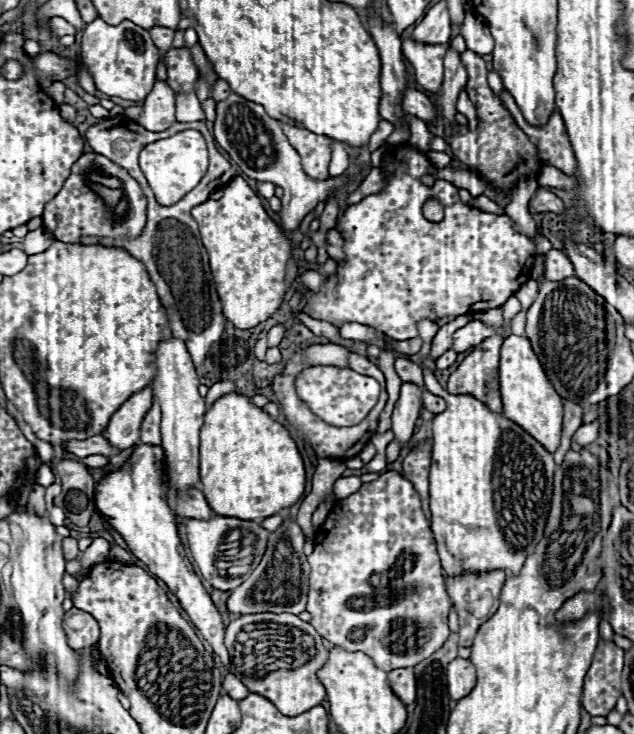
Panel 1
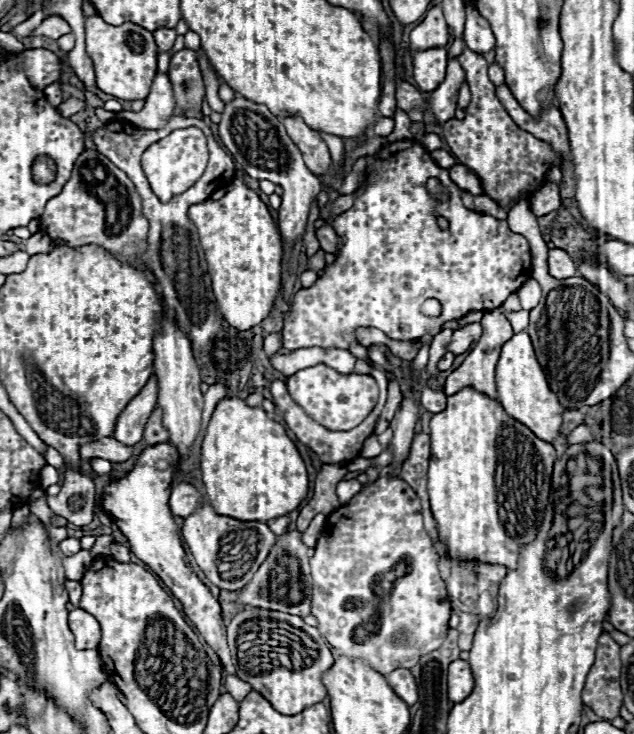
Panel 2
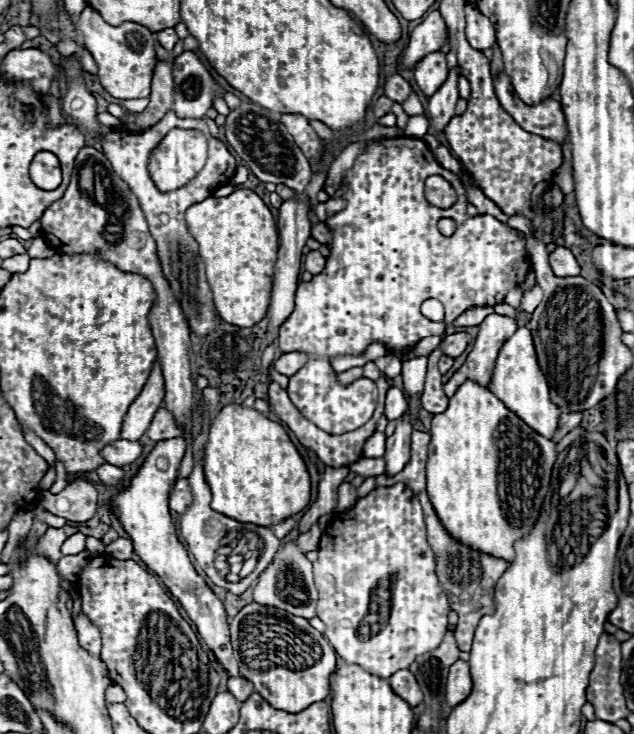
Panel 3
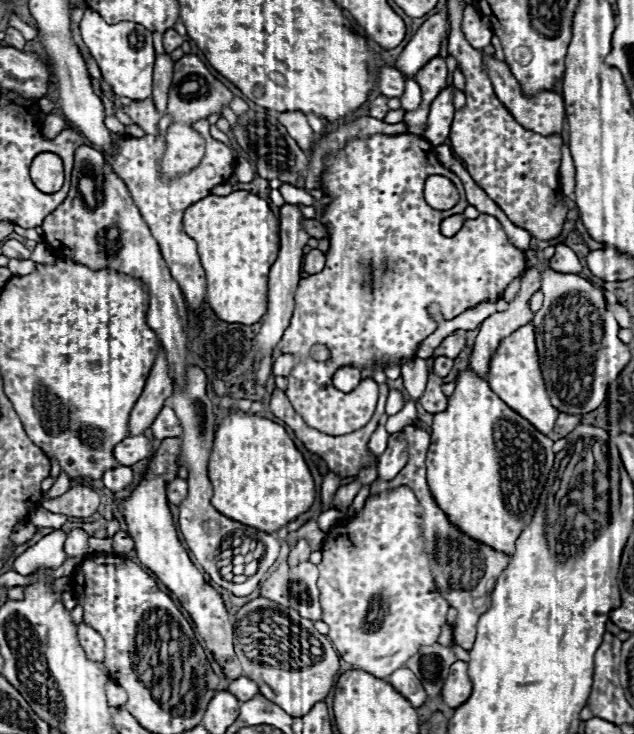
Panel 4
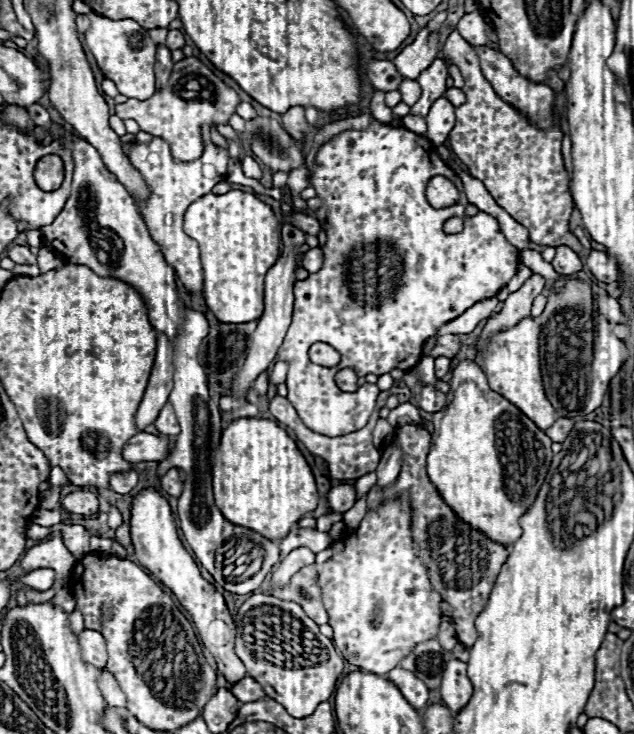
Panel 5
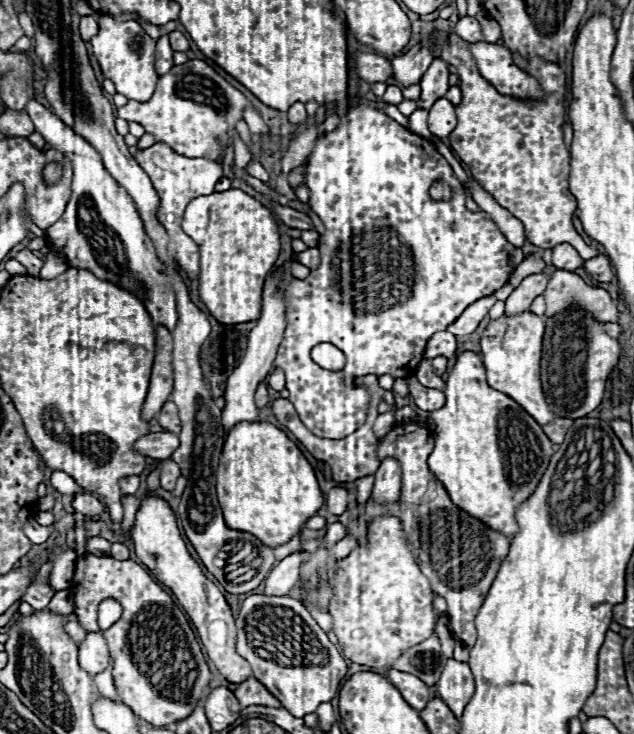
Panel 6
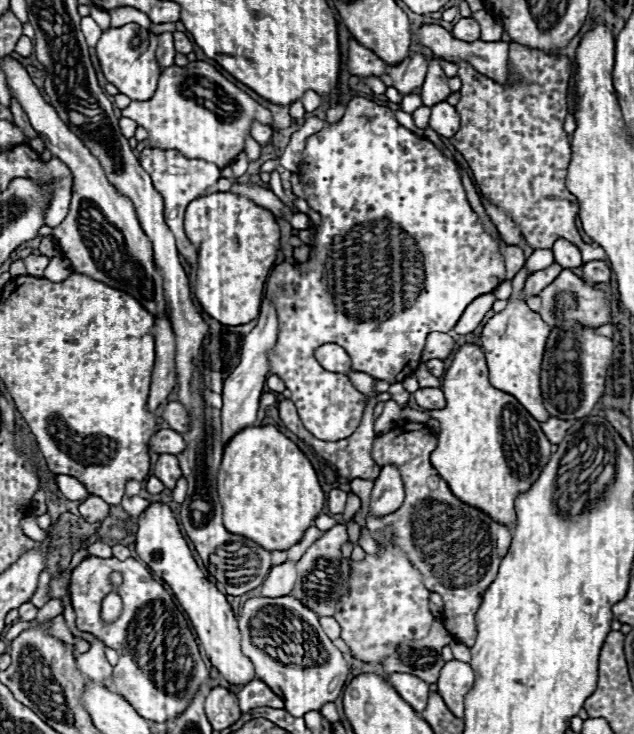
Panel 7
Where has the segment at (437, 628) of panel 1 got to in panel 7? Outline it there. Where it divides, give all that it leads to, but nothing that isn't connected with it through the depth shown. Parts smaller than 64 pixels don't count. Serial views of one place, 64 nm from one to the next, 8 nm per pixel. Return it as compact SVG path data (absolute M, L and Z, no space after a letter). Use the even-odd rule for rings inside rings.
M380 546L378 556L366 556L362 562L352 562L348 590L348 596L338 602L334 618L342 626L342 640L352 654L368 664L378 664L392 652L390 648L424 638L434 622L428 608L430 590L424 588L420 572L396 546Z

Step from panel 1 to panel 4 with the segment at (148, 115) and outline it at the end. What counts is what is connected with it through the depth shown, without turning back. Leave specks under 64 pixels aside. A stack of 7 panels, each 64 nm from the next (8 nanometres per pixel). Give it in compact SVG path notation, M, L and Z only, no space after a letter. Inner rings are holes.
M162 52L156 56L156 66L154 66L154 92L152 92L152 98L154 98L154 104L158 110L164 110L166 106L166 98L168 98L168 90L170 90L170 84L172 84L172 58Z

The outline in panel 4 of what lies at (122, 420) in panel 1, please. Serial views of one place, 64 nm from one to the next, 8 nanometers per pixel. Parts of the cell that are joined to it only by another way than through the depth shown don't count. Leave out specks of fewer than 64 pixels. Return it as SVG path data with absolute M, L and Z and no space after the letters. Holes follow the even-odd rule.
M160 348L158 358L152 366L152 372L146 380L146 388L130 412L130 422L128 422L130 436L142 434L146 428L152 426L152 420L158 416L158 412L162 410L162 406L164 406L166 398L172 394L172 390L174 390L174 386L172 386L172 378L170 378L168 360L164 356L164 348Z

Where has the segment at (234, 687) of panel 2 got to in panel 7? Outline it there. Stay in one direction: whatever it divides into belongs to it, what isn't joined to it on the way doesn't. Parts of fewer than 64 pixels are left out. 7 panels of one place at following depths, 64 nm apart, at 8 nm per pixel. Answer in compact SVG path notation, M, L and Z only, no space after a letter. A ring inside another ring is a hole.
M252 680L248 684L244 684L244 688L238 692L238 700L240 700L240 710L242 712L250 712L254 708L280 708L280 698L262 682L262 680Z

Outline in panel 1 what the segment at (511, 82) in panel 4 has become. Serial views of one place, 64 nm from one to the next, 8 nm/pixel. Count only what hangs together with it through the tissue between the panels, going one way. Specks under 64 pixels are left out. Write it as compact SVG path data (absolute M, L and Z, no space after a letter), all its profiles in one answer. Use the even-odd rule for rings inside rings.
M506 90L500 92L500 98L502 98L504 106L510 110L512 118L516 120L516 124L538 146L542 162L548 164L548 166L556 166L564 174L574 174L576 172L576 158L574 158L572 146L568 142L568 134L566 134L562 116L558 112L552 112L552 116L548 118L548 124L532 126L532 124L528 124L524 120L520 108L516 108L516 102L512 100L512 96L508 96Z

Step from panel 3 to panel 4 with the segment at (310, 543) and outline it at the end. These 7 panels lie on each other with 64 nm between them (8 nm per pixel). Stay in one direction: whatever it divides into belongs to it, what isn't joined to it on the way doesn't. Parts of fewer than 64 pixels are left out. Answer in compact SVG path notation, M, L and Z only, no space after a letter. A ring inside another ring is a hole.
M300 540L300 542L292 548L292 552L290 552L290 556L288 556L288 564L300 564L300 562L308 560L310 552L312 552L310 546L308 546L304 540Z

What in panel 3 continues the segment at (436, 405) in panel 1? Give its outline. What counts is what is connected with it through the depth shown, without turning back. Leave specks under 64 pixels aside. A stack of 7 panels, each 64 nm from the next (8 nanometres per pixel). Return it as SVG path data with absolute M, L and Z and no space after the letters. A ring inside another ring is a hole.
M436 348L432 354L428 356L428 366L426 374L426 388L420 396L420 404L424 410L428 410L430 414L440 414L446 410L448 406L448 398L442 390L442 374L438 372L438 362L442 356L440 348Z

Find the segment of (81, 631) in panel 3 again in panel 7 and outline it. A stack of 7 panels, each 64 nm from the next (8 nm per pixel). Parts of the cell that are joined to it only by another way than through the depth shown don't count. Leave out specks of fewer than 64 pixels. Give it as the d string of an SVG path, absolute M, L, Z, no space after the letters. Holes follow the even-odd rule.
M96 640L94 644L90 644L90 650L80 654L76 658L78 668L94 682L106 682L112 676L112 666L108 664L106 656L104 656L104 644L100 640Z

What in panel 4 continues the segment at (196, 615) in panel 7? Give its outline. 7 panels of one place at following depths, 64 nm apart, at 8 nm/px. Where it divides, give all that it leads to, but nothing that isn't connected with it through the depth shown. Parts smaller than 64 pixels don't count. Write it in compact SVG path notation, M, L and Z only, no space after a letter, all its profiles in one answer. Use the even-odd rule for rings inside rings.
M166 438L162 440L160 448L156 450L154 458L150 460L150 468L146 478L138 484L138 488L132 492L130 498L126 498L120 504L120 510L124 514L124 520L128 524L128 534L134 540L134 550L148 570L156 574L156 578L174 594L178 596L180 604L190 614L198 634L206 642L206 648L212 652L214 660L222 666L228 680L236 680L242 676L240 662L234 654L234 632L232 622L228 618L228 612L224 608L222 596L204 580L204 576L198 572L198 568L192 564L186 548L178 540L178 532L172 520L172 512L168 508L166 498L166 482L170 482L178 472L178 454L180 454L180 440L178 438Z

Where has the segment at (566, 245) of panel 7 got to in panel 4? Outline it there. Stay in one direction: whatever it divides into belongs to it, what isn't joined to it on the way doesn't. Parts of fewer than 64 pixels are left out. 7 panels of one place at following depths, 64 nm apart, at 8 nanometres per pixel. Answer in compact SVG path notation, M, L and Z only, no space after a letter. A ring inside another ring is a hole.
M564 244L556 246L556 254L550 258L550 268L560 274L580 274L582 272L582 264L578 256Z

